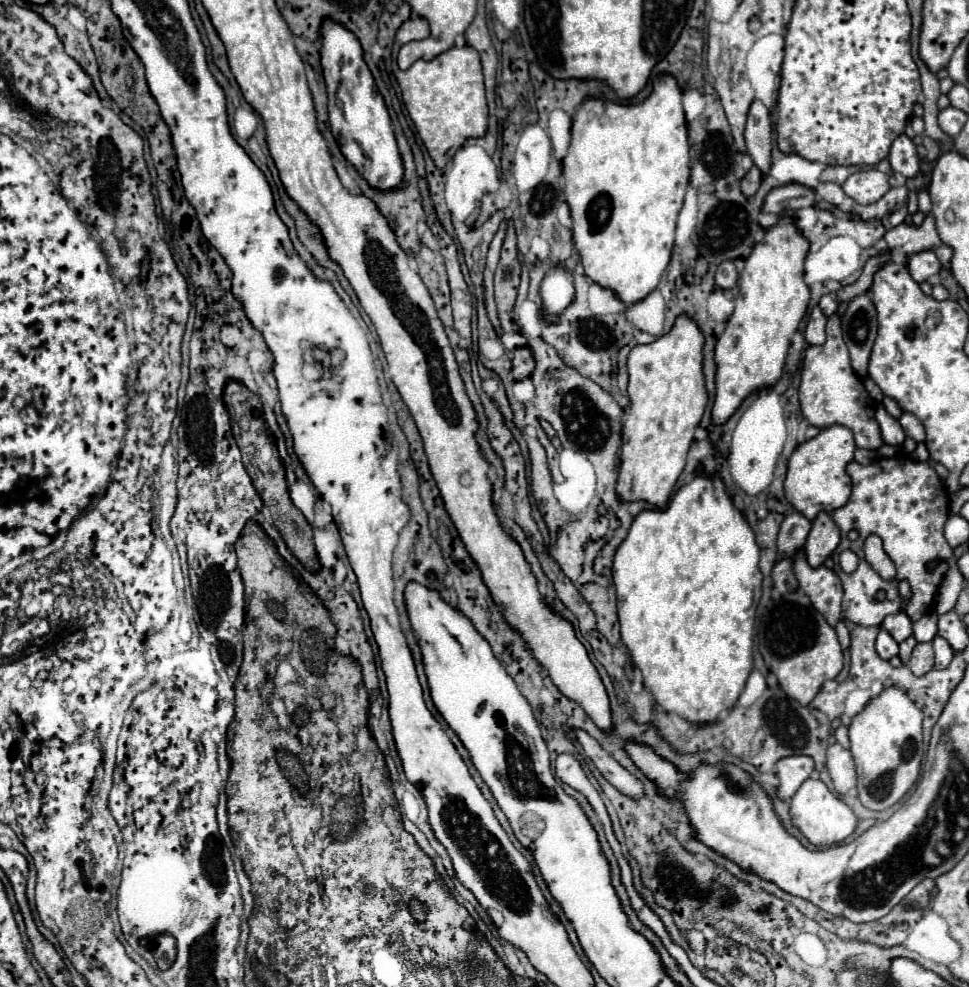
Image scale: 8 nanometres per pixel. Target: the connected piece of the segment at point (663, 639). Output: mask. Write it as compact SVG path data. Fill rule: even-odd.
M702 472L694 476L694 480L686 486L682 486L670 504L664 510L644 510L636 516L632 522L626 540L618 546L616 556L614 556L614 566L612 566L612 578L616 586L616 596L618 596L618 620L620 620L620 638L624 646L630 652L630 658L636 668L640 668L644 676L644 686L650 690L654 696L656 704L668 712L676 714L684 720L690 722L702 722L702 724L712 724L718 720L722 710L728 710L736 704L740 692L746 686L746 680L752 672L752 636L754 636L754 614L756 606L760 602L760 586L762 586L762 574L758 568L758 558L760 550L754 540L754 532L748 526L746 518L742 512L738 512L730 500L730 496L724 492L722 480L720 478L706 478Z

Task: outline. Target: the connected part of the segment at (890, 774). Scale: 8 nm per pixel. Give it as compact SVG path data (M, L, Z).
M884 688L850 724L852 756L858 772L858 796L870 810L886 810L896 804L918 780L922 762L922 712L902 688Z

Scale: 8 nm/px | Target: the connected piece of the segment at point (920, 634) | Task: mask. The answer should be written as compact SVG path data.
M930 612L926 614L926 618L920 618L918 622L914 622L914 638L918 642L932 642L932 638L936 636L938 628L936 628L936 622L938 622L938 614L936 612Z

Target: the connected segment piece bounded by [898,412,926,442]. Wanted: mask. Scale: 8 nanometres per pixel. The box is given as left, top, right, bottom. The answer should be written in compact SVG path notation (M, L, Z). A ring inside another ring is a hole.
M904 412L902 416L900 416L900 426L904 428L904 432L910 436L910 438L914 438L916 442L924 442L924 438L926 438L926 432L924 432L924 426L922 426L922 422L914 416L914 414L908 414L908 412Z

